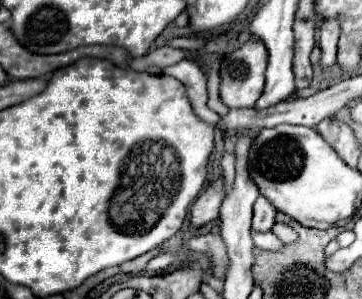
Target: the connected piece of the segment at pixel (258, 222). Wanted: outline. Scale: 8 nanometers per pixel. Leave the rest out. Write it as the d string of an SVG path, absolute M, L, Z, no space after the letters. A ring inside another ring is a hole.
M259 196L255 202L255 212L253 212L253 230L255 232L271 232L275 224L275 208Z

